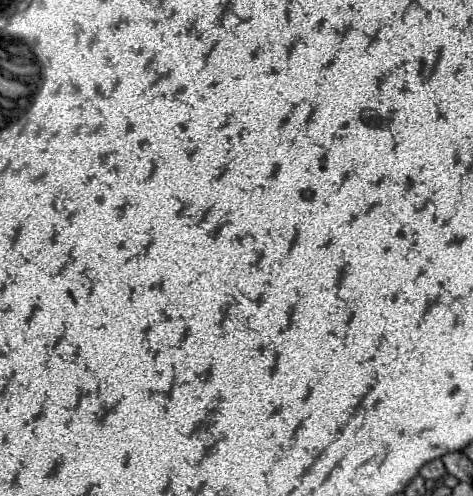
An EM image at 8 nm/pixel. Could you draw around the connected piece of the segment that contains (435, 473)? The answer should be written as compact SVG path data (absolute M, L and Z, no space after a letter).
M436 458L436 460L432 460L432 462L428 462L428 464L424 464L424 466L420 468L420 476L422 476L422 478L440 480L440 478L444 478L444 476L446 476L446 468L444 468L442 460L440 460L440 458Z

